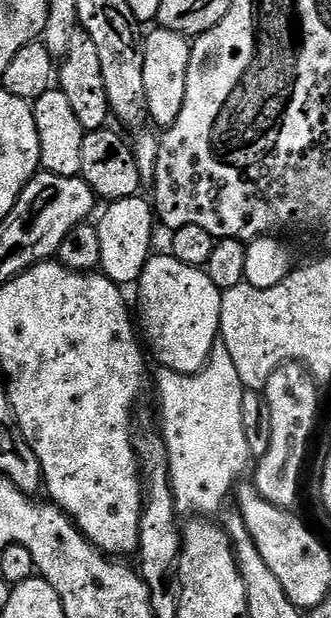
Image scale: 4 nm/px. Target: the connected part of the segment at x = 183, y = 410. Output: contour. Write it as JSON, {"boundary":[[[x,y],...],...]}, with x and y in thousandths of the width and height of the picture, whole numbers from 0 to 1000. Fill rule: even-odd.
{"boundary":[[[677,550],[650,553],[647,566],[622,594],[586,607],[538,605],[511,595],[483,595],[468,604],[465,621],[477,625],[489,689],[486,706],[505,722],[508,765],[517,770],[520,796],[529,799],[529,819],[538,828],[640,835],[674,824],[674,812],[698,801],[725,772],[761,751],[761,736],[734,694],[731,644],[740,638],[737,620],[710,597],[695,566],[683,565]]]}

